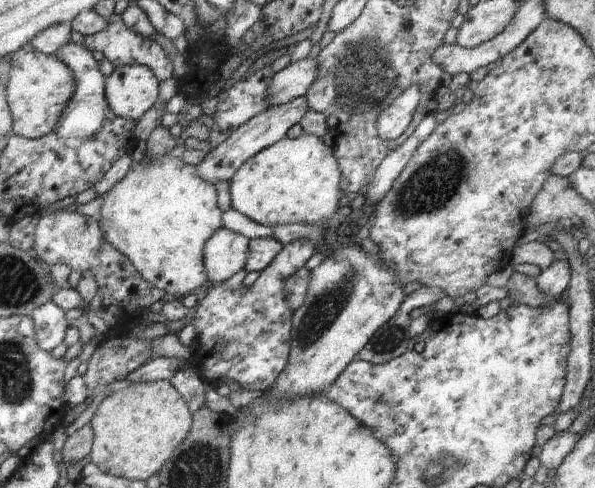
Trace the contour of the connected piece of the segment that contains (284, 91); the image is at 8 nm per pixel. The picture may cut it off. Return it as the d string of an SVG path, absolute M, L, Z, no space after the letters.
M307 56L276 73L273 86L269 89L273 107L290 103L299 97L306 97L312 84L318 78L320 62Z

